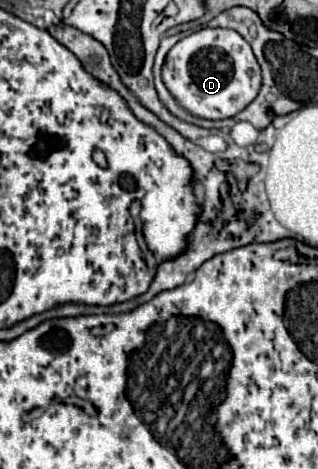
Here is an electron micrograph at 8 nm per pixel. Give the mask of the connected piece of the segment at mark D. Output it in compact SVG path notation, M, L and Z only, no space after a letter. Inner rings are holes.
M202 28L180 40L166 56L162 80L184 110L198 118L222 120L242 112L260 92L262 70L250 44L234 30Z

